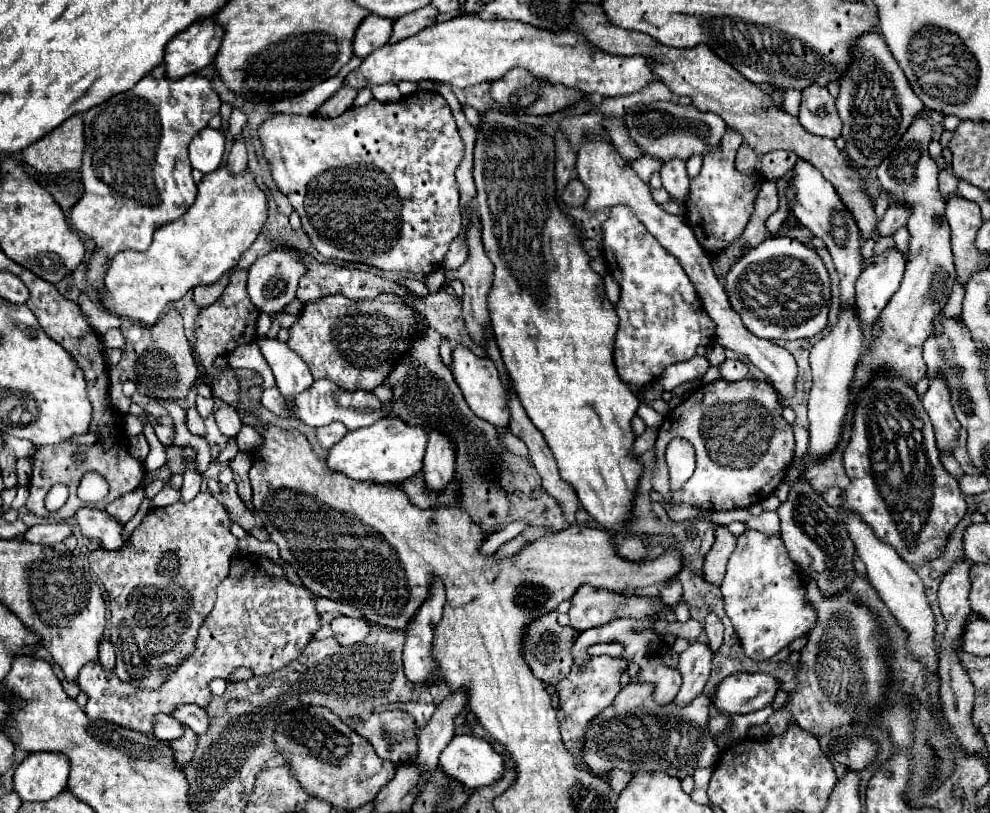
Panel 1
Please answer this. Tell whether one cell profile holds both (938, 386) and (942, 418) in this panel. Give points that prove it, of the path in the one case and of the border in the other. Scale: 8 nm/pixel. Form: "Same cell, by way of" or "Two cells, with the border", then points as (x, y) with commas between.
Same cell, by way of (943, 402)

